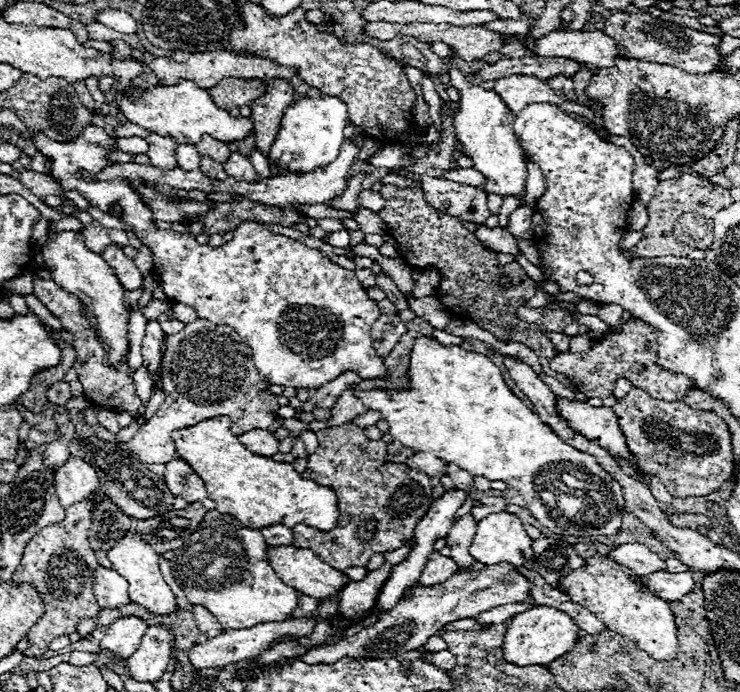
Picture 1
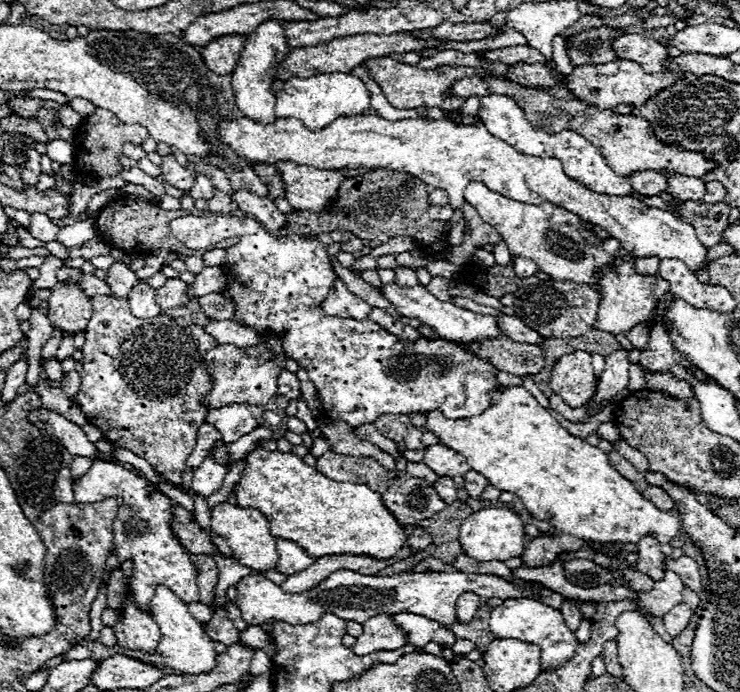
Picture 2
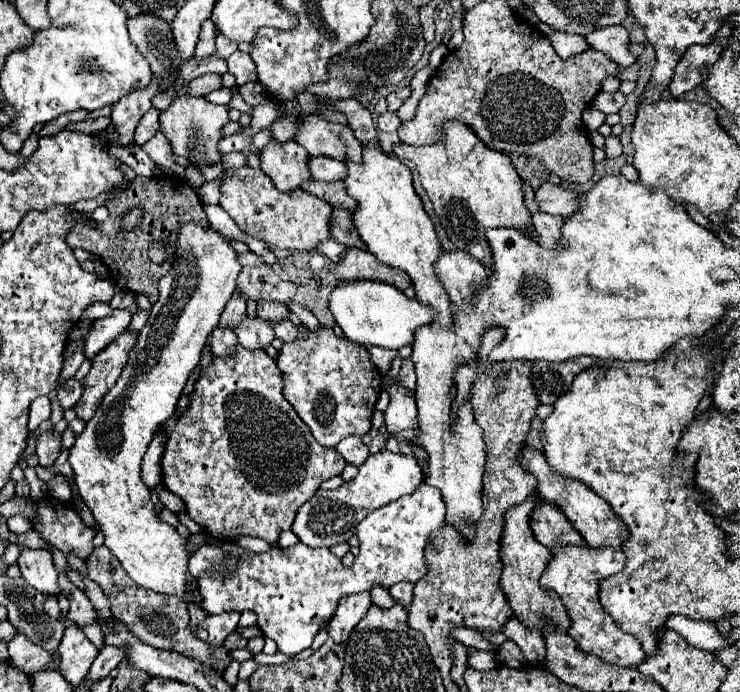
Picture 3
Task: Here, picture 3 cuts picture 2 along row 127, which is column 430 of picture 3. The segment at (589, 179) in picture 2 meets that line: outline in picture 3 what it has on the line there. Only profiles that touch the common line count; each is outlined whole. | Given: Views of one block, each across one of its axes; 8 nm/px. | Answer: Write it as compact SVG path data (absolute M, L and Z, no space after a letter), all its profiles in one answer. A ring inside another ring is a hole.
M422 482L412 494L402 496L392 504L386 504L386 508L374 510L357 525L356 536L361 546L350 568L342 566L340 560L334 554L330 554L328 548L310 548L310 546L304 546L302 542L290 548L272 546L264 554L254 554L254 552L244 550L242 546L224 542L220 544L220 550L226 554L228 560L236 560L236 568L222 566L222 570L210 570L202 578L198 578L202 608L206 610L206 614L252 610L258 616L258 626L264 632L264 636L272 638L278 644L278 650L282 654L294 656L312 644L318 628L326 620L330 620L342 596L370 590L374 584L382 584L384 588L390 588L392 584L402 582L402 580L408 580L412 584L418 582L426 574L424 544L430 532L438 530L444 524L444 516L446 516L446 510L444 510L444 500L440 498L440 490Z

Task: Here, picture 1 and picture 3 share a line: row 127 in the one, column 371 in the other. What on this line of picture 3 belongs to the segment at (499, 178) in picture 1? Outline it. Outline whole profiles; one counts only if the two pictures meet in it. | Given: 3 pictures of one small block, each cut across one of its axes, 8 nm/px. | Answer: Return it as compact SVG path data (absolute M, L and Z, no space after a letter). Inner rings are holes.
M388 450L370 454L366 462L358 468L356 478L342 484L336 490L318 490L306 504L298 508L292 532L306 546L324 546L346 542L356 532L356 524L364 520L372 510L382 508L400 496L412 494L422 482L422 470L416 458L406 454L392 454Z

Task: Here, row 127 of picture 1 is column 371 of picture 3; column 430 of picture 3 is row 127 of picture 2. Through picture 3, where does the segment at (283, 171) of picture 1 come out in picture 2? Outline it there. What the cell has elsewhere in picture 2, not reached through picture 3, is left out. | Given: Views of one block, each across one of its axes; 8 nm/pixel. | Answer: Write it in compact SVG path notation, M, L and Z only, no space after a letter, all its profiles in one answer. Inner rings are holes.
M334 72L320 74L312 78L290 78L284 82L282 90L276 94L276 116L278 118L296 118L308 130L320 130L334 122L338 116L356 116L370 108L370 92L366 84L350 74Z

